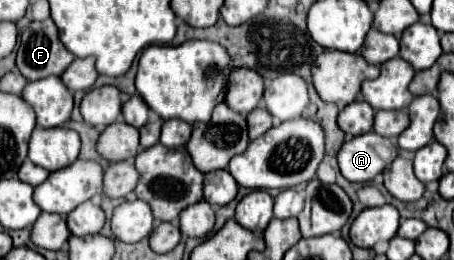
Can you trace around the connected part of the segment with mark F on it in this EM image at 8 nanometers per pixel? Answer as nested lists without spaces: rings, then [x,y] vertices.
[[[32,22],[20,34],[16,66],[26,80],[40,80],[52,74],[62,76],[72,62],[74,54],[60,42],[54,22]]]

